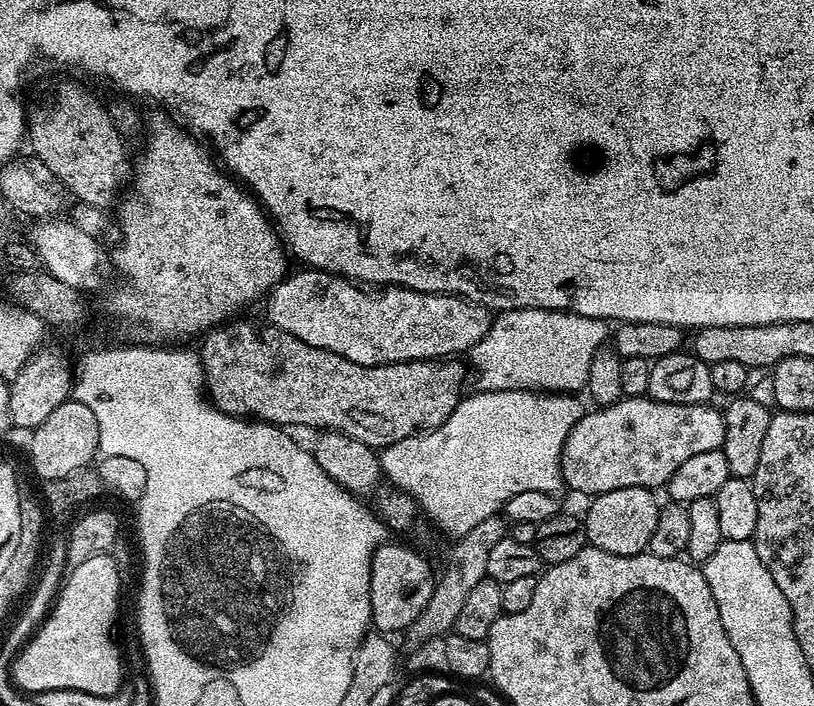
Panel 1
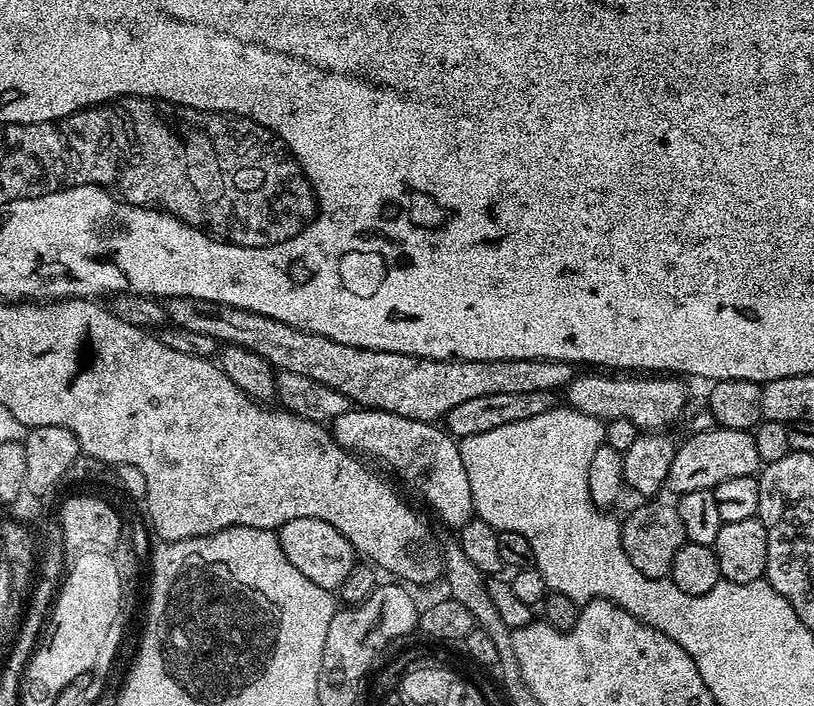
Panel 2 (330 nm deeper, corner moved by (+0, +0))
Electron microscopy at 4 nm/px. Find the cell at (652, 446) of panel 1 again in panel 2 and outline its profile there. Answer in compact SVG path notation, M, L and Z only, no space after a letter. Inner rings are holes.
M719 426L713 429L713 432L694 433L685 444L681 443L677 447L666 481L667 491L679 494L703 488L713 489L718 482L726 482L726 478L756 476L761 471L762 462L758 458L758 446L754 446L751 431L730 430Z

